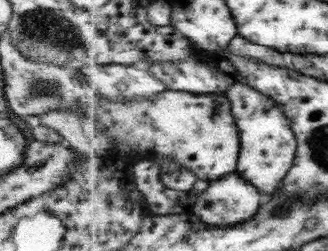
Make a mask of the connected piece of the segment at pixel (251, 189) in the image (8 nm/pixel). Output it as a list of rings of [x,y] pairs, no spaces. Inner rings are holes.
[[[233,172],[231,176],[212,182],[211,187],[198,196],[192,211],[202,221],[213,226],[236,226],[251,221],[261,210],[266,198],[256,185],[246,180],[239,172]]]

